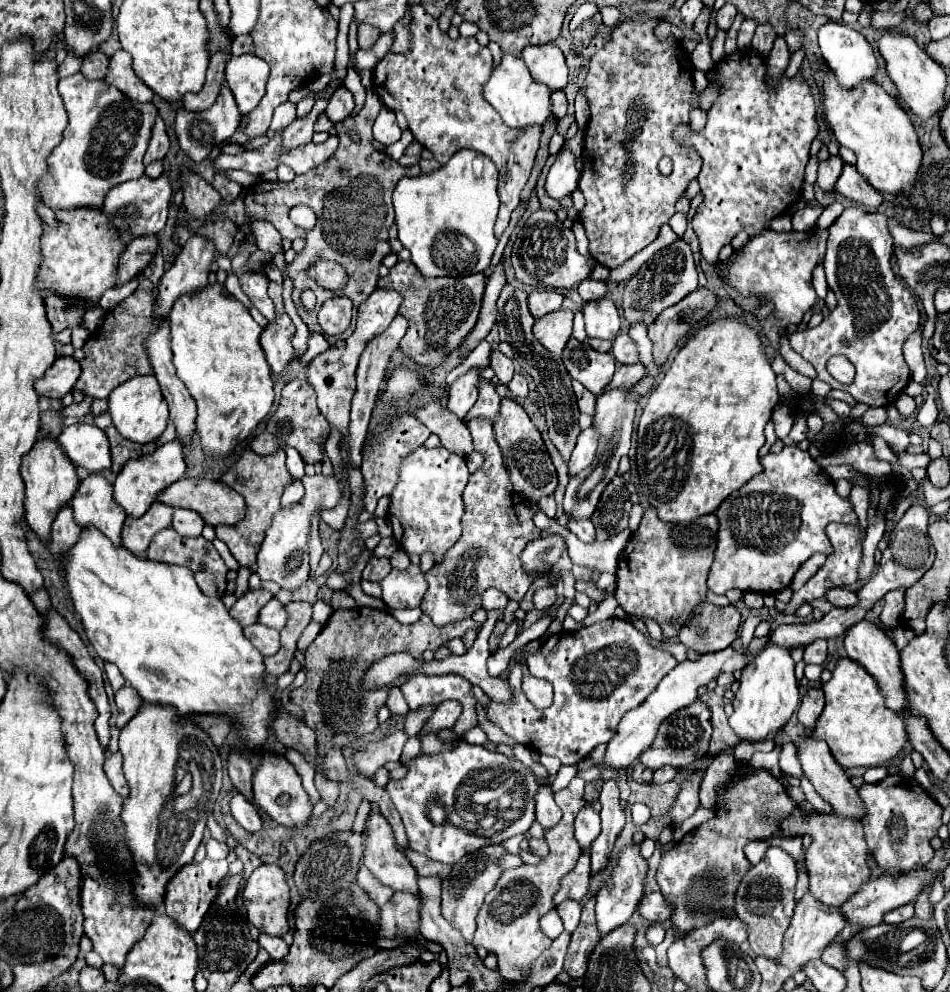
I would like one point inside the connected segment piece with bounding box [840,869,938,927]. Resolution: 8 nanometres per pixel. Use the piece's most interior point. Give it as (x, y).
(882, 894)

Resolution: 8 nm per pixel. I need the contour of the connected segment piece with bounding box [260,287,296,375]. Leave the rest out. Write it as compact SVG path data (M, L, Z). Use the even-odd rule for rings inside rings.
M270 287L268 295L274 299L276 305L276 321L268 323L268 327L260 335L262 349L266 353L268 365L272 367L272 373L280 375L286 367L286 363L294 357L292 349L292 335L294 335L294 323L284 311L284 299L282 299L282 287Z

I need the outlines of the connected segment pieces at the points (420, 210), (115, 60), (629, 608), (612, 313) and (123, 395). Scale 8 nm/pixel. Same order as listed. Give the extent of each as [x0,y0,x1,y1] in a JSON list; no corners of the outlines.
[[394,149,498,277],[106,51,154,103],[614,507,718,639],[584,299,620,339],[108,375,168,443]]

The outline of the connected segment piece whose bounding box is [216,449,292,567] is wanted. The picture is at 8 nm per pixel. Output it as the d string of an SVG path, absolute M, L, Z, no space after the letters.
M244 449L242 455L236 459L236 463L220 477L220 481L224 481L234 491L238 491L246 501L246 517L240 523L236 523L236 525L218 525L216 527L216 537L228 545L230 553L234 555L234 559L240 565L250 567L250 565L256 563L256 555L258 555L260 545L264 541L264 533L266 533L274 513L280 509L282 491L292 481L290 473L286 471L284 461L286 461L284 449L278 449L276 453L266 455L266 457L260 457L254 451Z

